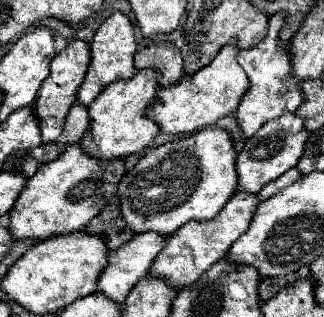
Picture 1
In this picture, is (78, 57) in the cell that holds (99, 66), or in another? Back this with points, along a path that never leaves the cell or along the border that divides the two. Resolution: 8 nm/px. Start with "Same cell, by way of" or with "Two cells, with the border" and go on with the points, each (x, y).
Two cells, with the border (75, 102), (75, 92), (83, 83), (89, 62), (91, 61), (90, 45)

